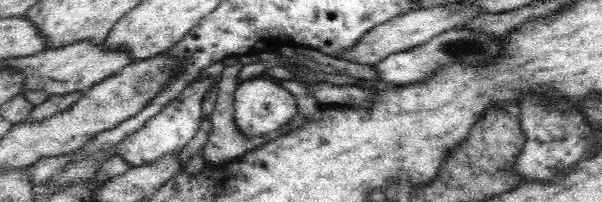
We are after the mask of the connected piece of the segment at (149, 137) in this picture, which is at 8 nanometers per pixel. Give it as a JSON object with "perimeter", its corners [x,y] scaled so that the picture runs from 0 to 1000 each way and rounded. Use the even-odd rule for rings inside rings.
{"perimeter":[[[364,381],[327,391],[314,426],[307,426],[307,446],[291,495],[284,495],[277,530],[267,540],[264,569],[248,584],[241,619],[229,634],[224,653],[213,663],[189,743],[188,772],[201,777],[209,812],[224,822],[238,822],[238,812],[251,812],[257,792],[264,792],[274,762],[287,762],[287,752],[301,752],[304,728],[327,663],[336,614],[336,505],[342,480],[346,446],[354,421],[360,421]]]}

